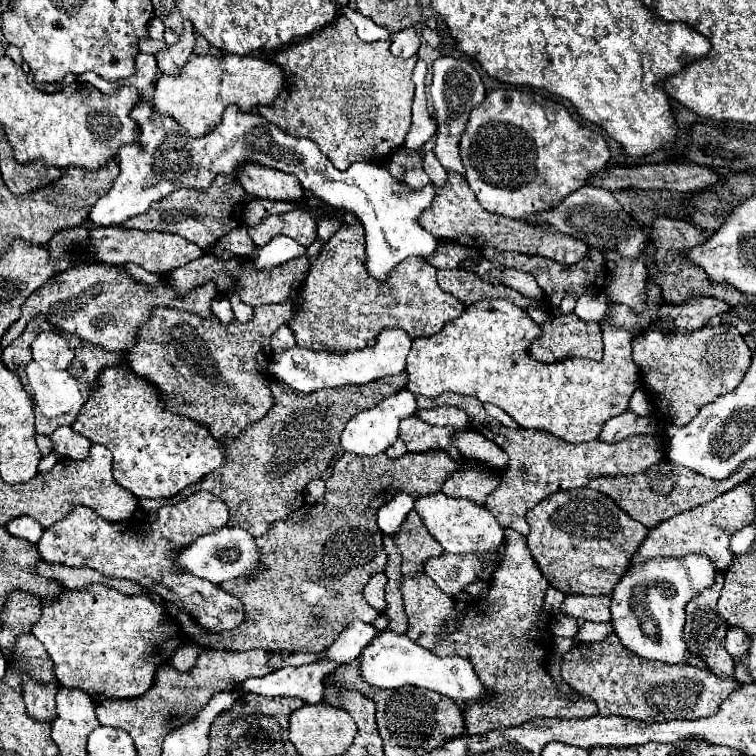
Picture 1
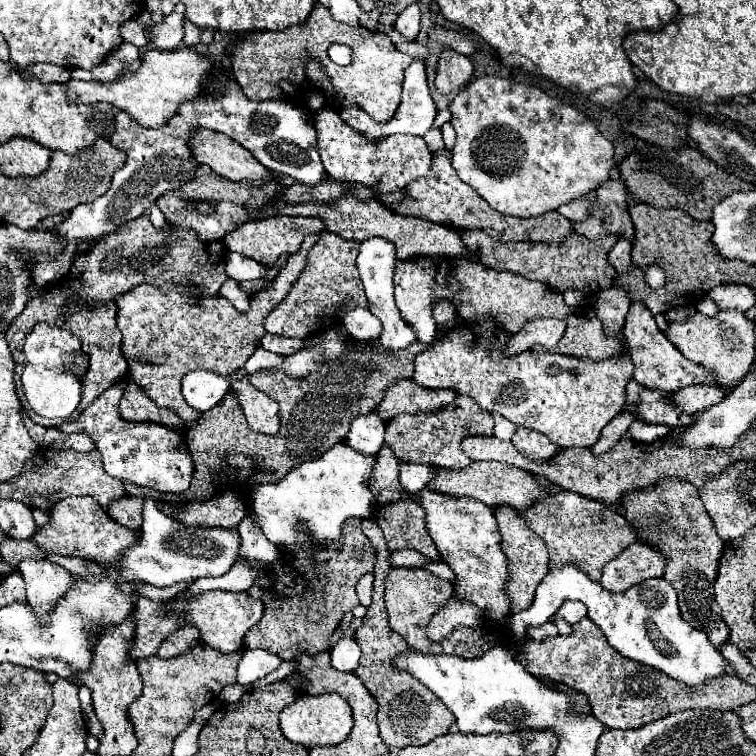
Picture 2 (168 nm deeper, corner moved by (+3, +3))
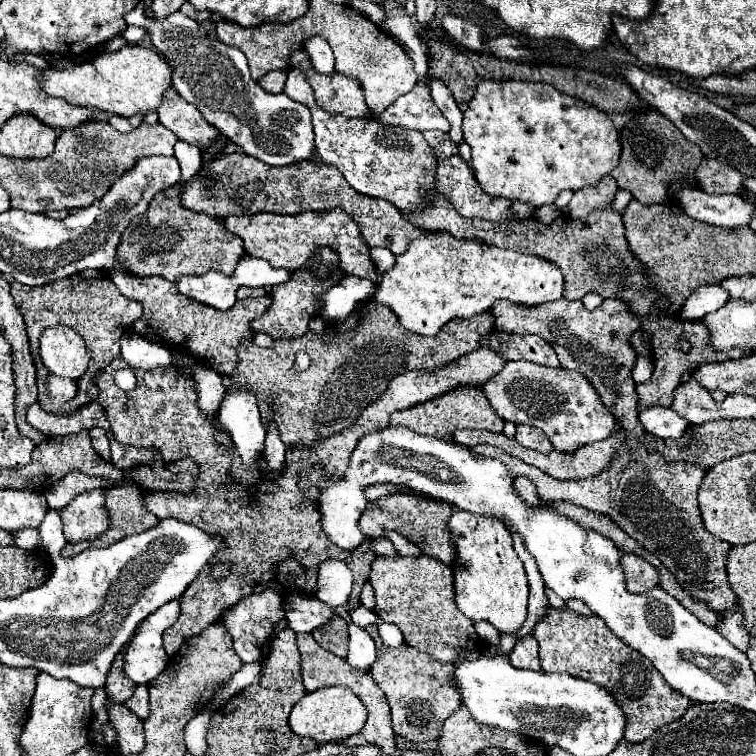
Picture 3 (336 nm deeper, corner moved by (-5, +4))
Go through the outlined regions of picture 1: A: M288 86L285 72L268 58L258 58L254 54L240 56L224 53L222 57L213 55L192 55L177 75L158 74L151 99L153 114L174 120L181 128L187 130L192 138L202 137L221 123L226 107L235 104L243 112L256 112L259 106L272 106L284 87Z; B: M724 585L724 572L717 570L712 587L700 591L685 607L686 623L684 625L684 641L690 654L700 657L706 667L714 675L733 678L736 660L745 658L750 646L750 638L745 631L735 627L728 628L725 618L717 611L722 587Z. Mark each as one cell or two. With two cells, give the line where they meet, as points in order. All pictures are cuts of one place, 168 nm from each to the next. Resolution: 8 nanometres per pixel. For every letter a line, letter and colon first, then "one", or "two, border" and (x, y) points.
A: one
B: two, border (728, 628), (725, 633), (724, 649), (735, 660)

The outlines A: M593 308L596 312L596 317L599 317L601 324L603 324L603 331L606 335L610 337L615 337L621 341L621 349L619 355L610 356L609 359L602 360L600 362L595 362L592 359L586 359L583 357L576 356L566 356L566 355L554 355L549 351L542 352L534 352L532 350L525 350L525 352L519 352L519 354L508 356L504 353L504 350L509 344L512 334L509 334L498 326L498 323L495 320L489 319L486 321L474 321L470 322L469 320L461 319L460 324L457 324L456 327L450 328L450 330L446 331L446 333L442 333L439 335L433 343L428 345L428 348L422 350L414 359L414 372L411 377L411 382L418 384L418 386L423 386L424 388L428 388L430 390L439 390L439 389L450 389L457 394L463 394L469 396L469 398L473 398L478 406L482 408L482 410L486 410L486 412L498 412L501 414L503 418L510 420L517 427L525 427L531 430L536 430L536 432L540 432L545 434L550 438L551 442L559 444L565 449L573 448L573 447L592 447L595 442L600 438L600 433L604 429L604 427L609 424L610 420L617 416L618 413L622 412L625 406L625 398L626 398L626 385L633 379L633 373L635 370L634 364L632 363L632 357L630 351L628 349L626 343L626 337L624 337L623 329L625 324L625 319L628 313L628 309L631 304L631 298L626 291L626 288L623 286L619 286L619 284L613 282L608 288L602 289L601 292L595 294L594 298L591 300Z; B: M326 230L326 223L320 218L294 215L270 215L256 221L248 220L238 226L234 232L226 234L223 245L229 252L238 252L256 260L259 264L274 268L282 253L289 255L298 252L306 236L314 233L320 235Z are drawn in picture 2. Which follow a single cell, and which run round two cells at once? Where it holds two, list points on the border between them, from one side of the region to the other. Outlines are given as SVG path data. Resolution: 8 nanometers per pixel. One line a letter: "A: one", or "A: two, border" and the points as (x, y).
A: one
B: one

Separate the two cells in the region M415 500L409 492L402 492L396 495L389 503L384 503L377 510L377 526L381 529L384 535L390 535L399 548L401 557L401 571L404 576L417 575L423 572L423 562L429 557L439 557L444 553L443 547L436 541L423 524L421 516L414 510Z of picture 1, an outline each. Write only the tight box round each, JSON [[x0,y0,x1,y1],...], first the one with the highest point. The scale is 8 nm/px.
[[377,492,415,535],[392,511,444,576]]

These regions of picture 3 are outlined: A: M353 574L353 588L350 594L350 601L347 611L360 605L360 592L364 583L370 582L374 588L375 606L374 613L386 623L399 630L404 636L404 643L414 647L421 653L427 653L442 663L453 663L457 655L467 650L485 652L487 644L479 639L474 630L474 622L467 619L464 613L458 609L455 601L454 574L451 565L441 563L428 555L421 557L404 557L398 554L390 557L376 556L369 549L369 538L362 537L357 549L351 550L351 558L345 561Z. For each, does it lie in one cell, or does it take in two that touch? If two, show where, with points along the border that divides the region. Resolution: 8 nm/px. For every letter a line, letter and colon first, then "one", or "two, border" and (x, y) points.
A: two, border (376, 556), (371, 562), (367, 575), (368, 581)

